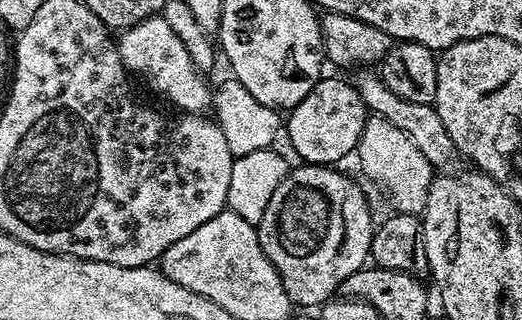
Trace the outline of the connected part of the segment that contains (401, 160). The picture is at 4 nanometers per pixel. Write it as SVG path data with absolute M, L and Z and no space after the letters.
M372 115L363 127L357 149L358 156L364 174L387 191L392 209L396 213L422 213L427 206L427 191L433 179L433 169L425 154L421 154L417 146L413 146L413 142L405 133L393 126L392 122Z

